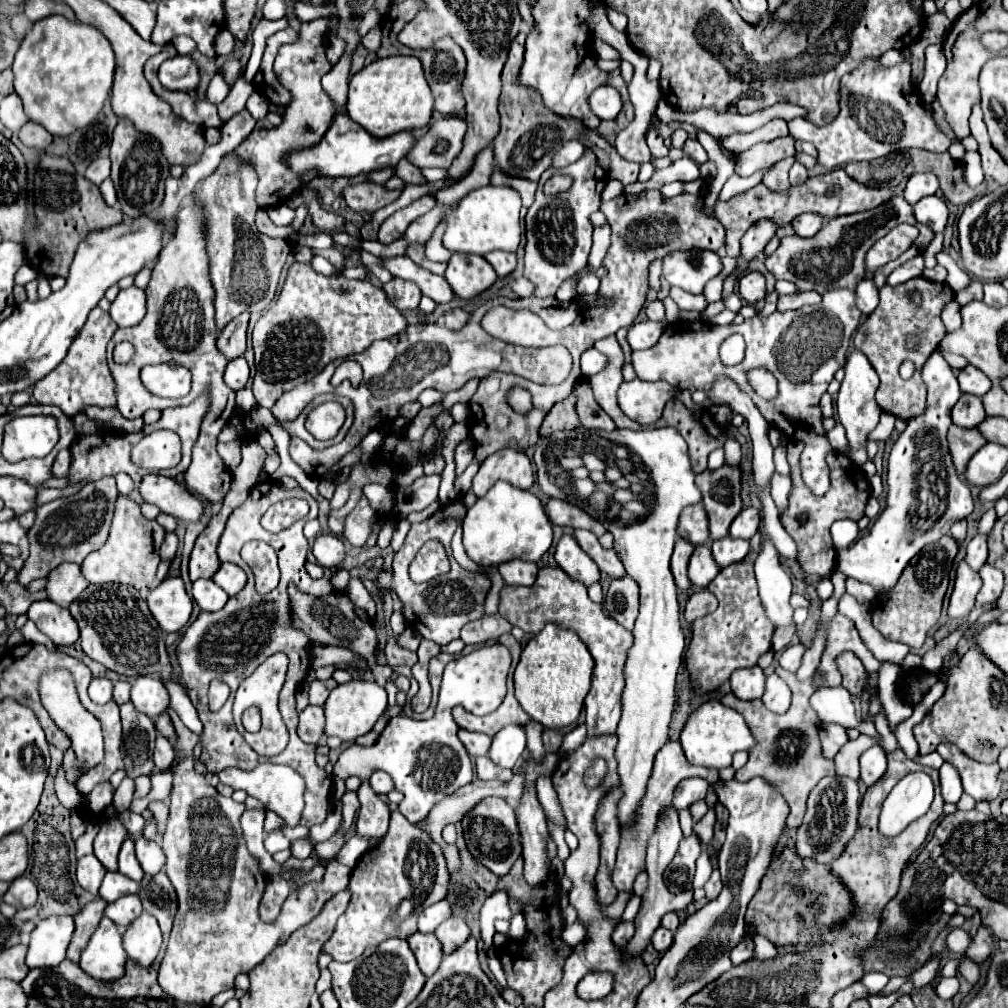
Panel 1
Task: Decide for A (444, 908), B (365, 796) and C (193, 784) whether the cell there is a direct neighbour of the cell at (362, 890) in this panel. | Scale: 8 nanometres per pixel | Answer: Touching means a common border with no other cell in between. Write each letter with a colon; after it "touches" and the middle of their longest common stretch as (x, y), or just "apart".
A: touches (425, 908)
B: touches (388, 826)
C: touches (349, 878)

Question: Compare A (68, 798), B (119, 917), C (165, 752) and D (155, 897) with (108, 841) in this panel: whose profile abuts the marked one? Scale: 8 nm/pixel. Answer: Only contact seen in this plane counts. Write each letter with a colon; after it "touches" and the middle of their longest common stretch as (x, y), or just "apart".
A: apart
B: apart
C: apart
D: apart

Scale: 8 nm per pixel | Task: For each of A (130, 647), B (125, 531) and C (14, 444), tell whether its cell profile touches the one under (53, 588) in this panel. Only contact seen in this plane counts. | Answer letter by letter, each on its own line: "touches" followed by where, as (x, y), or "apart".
A: touches (79, 595)
B: touches (84, 574)
C: apart

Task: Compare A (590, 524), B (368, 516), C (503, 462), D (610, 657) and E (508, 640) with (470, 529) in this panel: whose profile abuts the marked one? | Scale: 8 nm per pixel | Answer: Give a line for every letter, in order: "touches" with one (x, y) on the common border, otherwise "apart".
A: touches (547, 515)
B: apart
C: touches (505, 481)
D: touches (524, 585)
E: apart

